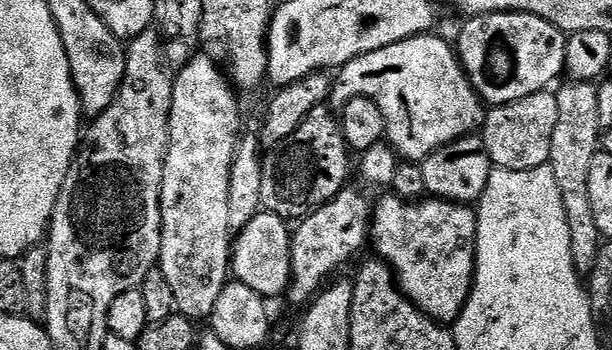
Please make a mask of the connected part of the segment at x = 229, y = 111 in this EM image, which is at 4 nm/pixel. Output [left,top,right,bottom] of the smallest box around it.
[159,54,241,322]

